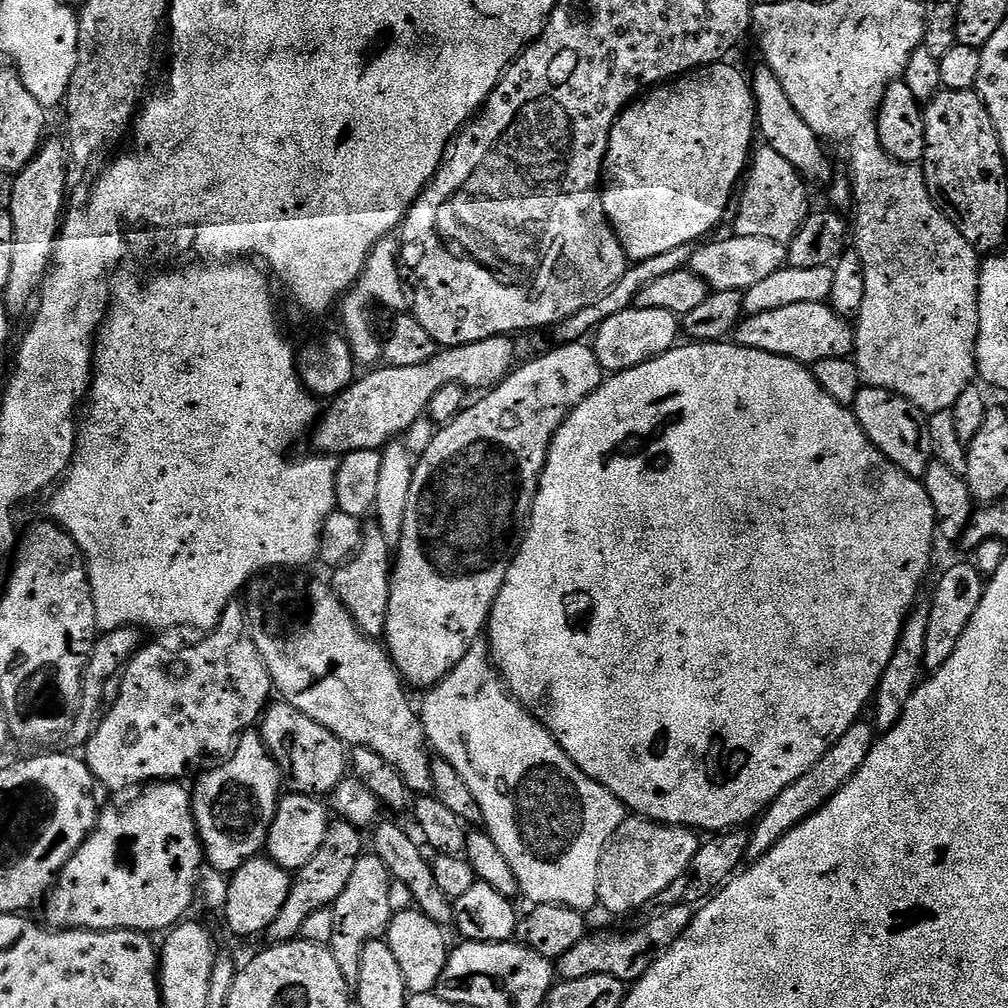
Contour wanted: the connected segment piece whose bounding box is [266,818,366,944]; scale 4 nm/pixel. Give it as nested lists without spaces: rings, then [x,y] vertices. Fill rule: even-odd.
[[[336,818],[329,823],[326,842],[322,842],[318,854],[314,854],[314,858],[310,858],[310,862],[306,862],[306,866],[302,866],[292,876],[292,889],[286,898],[286,906],[282,906],[282,914],[278,914],[278,918],[274,918],[274,922],[268,927],[266,936],[267,939],[270,938],[269,941],[287,944],[289,940],[297,939],[310,914],[323,908],[331,909],[338,894],[346,890],[356,861],[365,855],[366,840],[360,836],[363,836],[361,829],[355,828],[350,822]]]

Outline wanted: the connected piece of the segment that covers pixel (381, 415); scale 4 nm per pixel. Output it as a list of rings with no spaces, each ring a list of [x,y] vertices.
[[[511,335],[491,336],[482,342],[444,348],[437,351],[434,358],[418,366],[373,367],[368,370],[373,372],[366,373],[364,377],[361,375],[346,391],[329,403],[332,405],[325,412],[323,409],[311,433],[312,444],[316,447],[313,449],[333,458],[358,450],[383,449],[385,444],[403,437],[408,427],[419,416],[427,413],[430,398],[434,398],[434,394],[438,394],[442,386],[460,384],[465,390],[495,388],[517,367],[516,344],[512,340],[515,339]]]

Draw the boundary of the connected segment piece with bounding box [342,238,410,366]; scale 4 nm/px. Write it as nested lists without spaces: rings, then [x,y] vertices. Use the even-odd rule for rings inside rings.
[[[385,238],[377,241],[368,254],[359,280],[342,300],[342,308],[344,304],[342,335],[352,347],[352,356],[360,366],[371,365],[372,356],[379,357],[382,352],[381,341],[372,337],[372,300],[377,300],[384,308],[400,308],[396,310],[407,309],[410,304],[409,293],[407,291],[404,293],[404,284],[400,281],[400,264],[396,261],[396,252],[398,256],[398,244],[395,239]]]

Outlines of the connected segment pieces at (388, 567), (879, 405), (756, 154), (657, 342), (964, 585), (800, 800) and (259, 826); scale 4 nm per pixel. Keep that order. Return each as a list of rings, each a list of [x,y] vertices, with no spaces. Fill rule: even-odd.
[[[368,522],[364,524],[360,549],[331,573],[332,591],[342,602],[342,606],[346,606],[350,618],[354,618],[354,622],[365,636],[380,638],[386,630],[393,567],[394,549],[386,542],[386,536],[382,534],[379,524]]]
[[[862,386],[854,398],[852,413],[862,426],[866,438],[887,460],[894,462],[906,474],[920,478],[930,463],[930,445],[926,439],[926,416],[906,398],[890,390]]]
[[[767,146],[757,147],[751,153],[750,167],[739,193],[740,209],[736,212],[735,235],[781,242],[791,240],[810,211],[808,192],[804,187],[806,184],[800,173],[790,166],[790,162],[786,162],[786,158],[782,158],[782,154],[778,154],[778,150]]]
[[[633,306],[625,312],[606,318],[606,322],[602,322],[596,329],[596,341],[591,341],[590,347],[595,352],[601,369],[605,373],[615,374],[669,352],[677,343],[676,332],[678,336],[678,317],[673,312]]]
[[[975,563],[952,564],[940,576],[936,589],[932,592],[932,605],[926,608],[930,623],[926,626],[926,650],[924,651],[924,668],[935,670],[940,668],[954,654],[954,646],[958,646],[958,638],[966,634],[966,626],[970,626],[970,618],[974,618],[974,610],[978,610],[978,602],[982,602],[985,577],[976,569]]]
[[[871,723],[852,724],[850,730],[846,730],[846,734],[842,734],[834,746],[830,746],[830,750],[826,750],[826,754],[814,762],[809,772],[802,774],[798,782],[790,782],[790,786],[786,786],[786,790],[782,790],[782,794],[778,794],[778,798],[774,798],[774,802],[760,813],[748,838],[747,859],[753,861],[767,854],[782,837],[794,830],[794,826],[810,818],[826,801],[834,798],[839,788],[860,769],[862,762],[866,762],[873,743],[874,728]]]
[[[256,730],[245,732],[237,740],[232,755],[217,764],[217,768],[199,773],[200,781],[190,792],[192,813],[207,863],[220,872],[235,874],[248,860],[257,859],[265,851],[282,777],[280,767],[268,755],[268,748]]]

